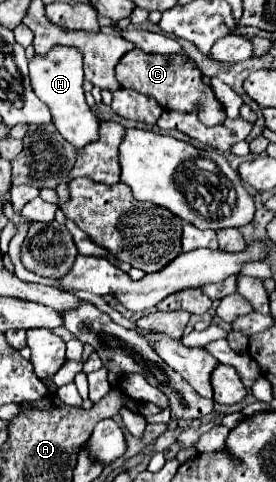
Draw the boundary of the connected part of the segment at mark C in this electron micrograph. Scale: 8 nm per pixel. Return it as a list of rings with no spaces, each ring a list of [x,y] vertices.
[[[134,48],[126,52],[118,62],[116,80],[122,88],[130,88],[156,98],[162,108],[178,112],[196,112],[200,122],[206,126],[220,124],[226,118],[226,112],[216,100],[212,88],[202,82],[202,72],[190,60],[184,60],[178,54],[146,54],[140,48]]]

